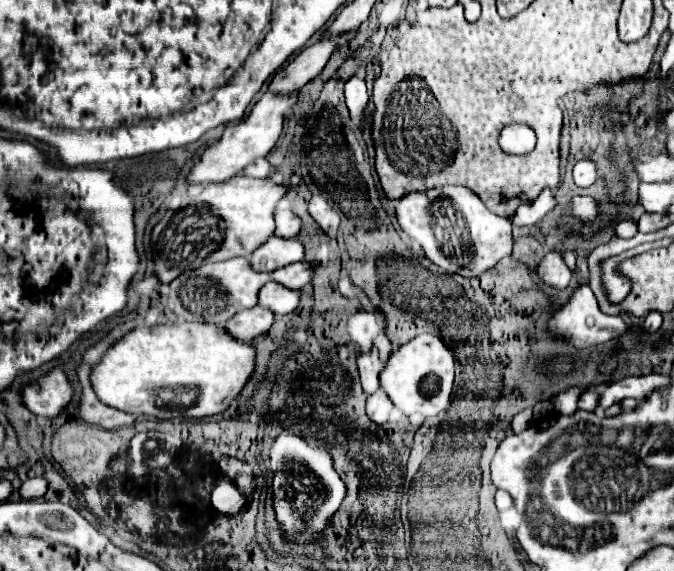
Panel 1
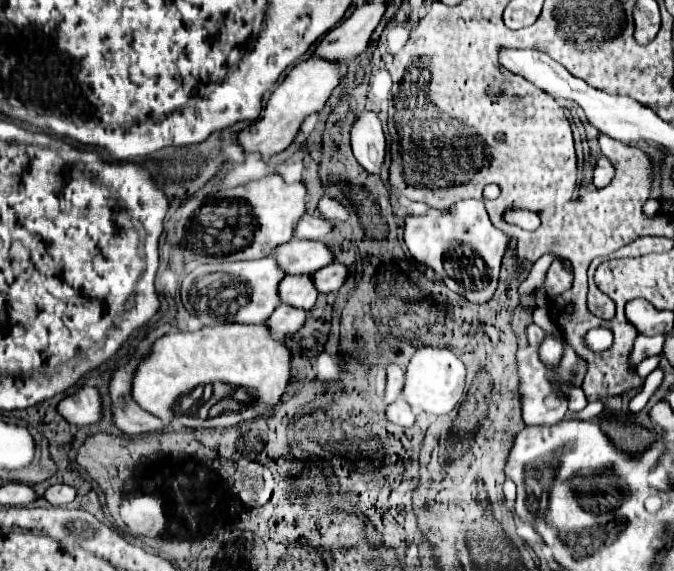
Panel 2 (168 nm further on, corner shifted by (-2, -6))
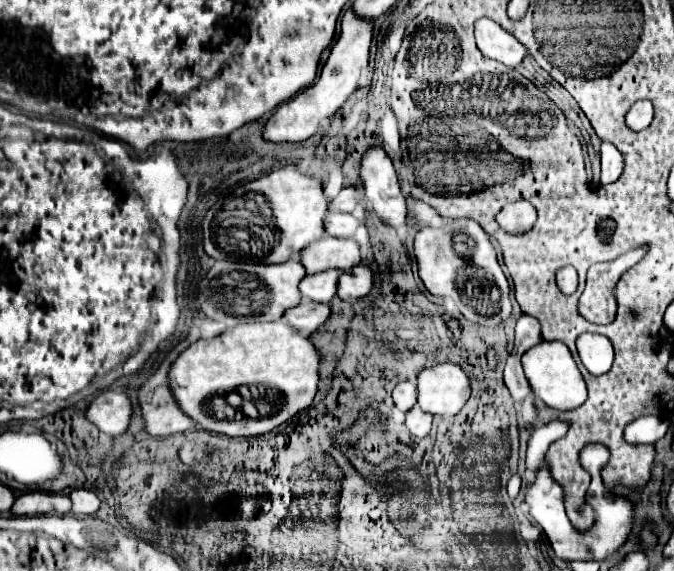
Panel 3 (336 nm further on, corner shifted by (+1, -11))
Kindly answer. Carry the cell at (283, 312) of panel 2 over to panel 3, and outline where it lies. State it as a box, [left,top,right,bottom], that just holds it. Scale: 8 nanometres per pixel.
[283,299,329,335]

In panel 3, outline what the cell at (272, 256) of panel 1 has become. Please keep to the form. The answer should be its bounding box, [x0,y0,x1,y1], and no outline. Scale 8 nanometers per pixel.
[299,237,359,275]

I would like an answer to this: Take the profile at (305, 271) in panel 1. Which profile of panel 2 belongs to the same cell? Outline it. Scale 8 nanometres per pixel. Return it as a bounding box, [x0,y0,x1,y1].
[314,262,350,294]

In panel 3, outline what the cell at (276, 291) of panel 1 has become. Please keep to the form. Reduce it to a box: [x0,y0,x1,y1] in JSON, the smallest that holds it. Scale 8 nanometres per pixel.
[299,271,339,303]

